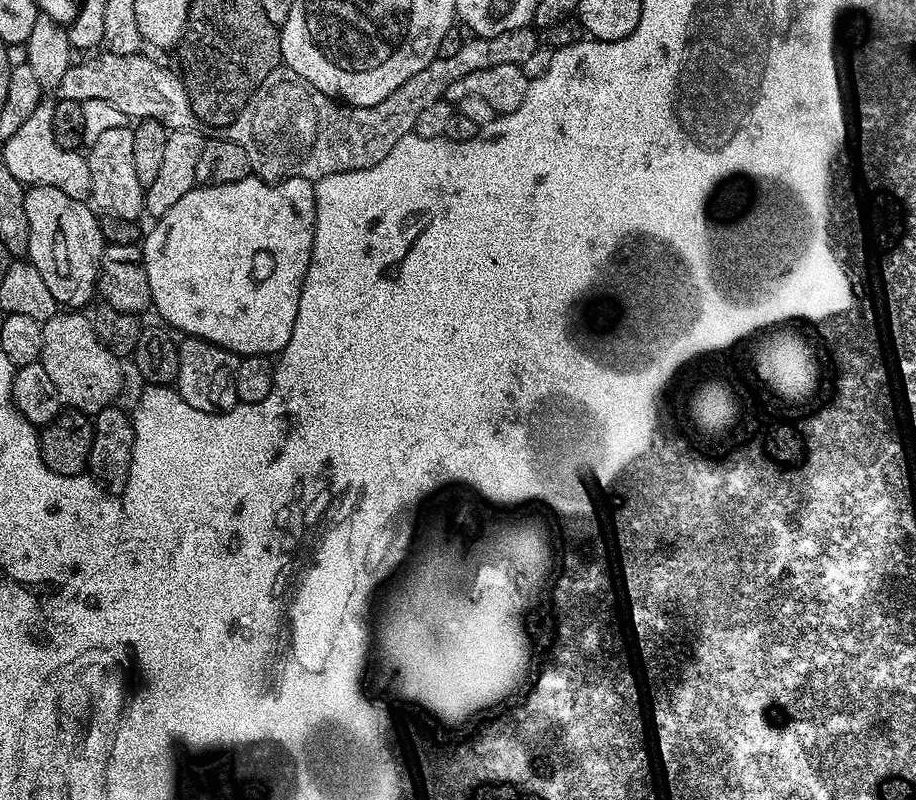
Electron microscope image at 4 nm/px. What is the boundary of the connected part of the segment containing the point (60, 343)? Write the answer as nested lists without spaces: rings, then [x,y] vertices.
[[[60,310],[42,324],[42,350],[39,363],[50,374],[50,379],[58,390],[61,401],[69,409],[85,414],[101,412],[103,408],[113,407],[117,403],[116,395],[124,384],[124,372],[120,369],[121,361],[96,337],[96,326],[91,319],[84,317],[80,310]]]

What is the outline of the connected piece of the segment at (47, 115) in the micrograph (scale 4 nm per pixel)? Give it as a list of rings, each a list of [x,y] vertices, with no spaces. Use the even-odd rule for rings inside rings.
[[[41,102],[14,130],[10,139],[3,141],[4,156],[2,162],[14,178],[18,178],[25,186],[40,184],[43,188],[56,188],[62,194],[70,194],[70,198],[87,201],[92,195],[90,190],[90,166],[87,159],[79,151],[71,152],[62,146],[54,138],[52,129],[52,104]]]

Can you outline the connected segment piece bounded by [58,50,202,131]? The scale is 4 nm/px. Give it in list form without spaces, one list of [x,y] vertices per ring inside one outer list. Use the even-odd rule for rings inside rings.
[[[104,50],[92,54],[89,60],[68,65],[66,74],[58,85],[59,95],[66,100],[101,100],[110,102],[132,120],[159,121],[170,130],[190,129],[199,131],[201,122],[193,112],[189,94],[181,75],[144,56],[145,53],[114,54]],[[100,55],[101,56],[96,56]]]

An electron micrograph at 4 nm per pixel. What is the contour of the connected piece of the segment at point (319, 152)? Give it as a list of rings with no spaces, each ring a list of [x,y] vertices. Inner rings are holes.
[[[527,27],[506,30],[506,34],[465,39],[464,45],[450,58],[437,56],[430,62],[430,66],[426,66],[426,70],[418,70],[414,78],[402,82],[402,86],[398,86],[398,90],[394,90],[390,98],[382,98],[382,102],[369,108],[353,108],[350,104],[333,100],[332,97],[319,92],[317,88],[311,88],[305,80],[277,70],[266,77],[258,90],[247,100],[246,106],[235,116],[234,122],[223,129],[222,136],[223,139],[235,142],[242,150],[246,150],[252,172],[265,182],[290,178],[315,182],[330,174],[369,168],[382,162],[382,158],[386,158],[386,154],[394,150],[395,144],[415,129],[418,114],[422,114],[426,106],[434,106],[434,102],[443,97],[450,82],[466,74],[474,74],[474,70],[486,70],[490,66],[523,65],[524,60],[530,58],[530,54],[534,54],[538,46],[535,34],[537,35],[531,27]]]

